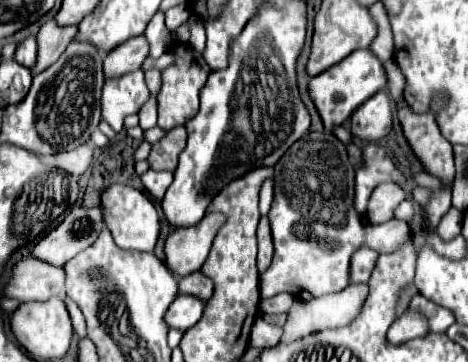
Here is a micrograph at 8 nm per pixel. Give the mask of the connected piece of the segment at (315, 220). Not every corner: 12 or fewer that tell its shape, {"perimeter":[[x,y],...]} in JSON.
{"perimeter":[[328,131],[274,169],[274,259],[260,295],[308,301],[350,285],[356,249],[394,253],[398,219],[368,233],[354,165]]}

